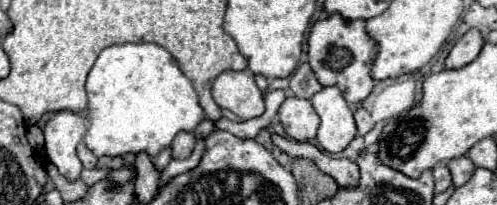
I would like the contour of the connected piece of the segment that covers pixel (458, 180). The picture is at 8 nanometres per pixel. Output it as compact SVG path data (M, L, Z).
M459 156L459 158L453 158L447 162L447 168L451 170L451 176L453 176L453 186L459 188L463 186L469 178L471 178L471 172L475 170L473 162L467 158L467 156Z

